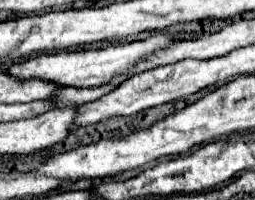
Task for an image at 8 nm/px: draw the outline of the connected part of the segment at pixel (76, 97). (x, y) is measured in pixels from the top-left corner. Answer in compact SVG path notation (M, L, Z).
M120 75L120 77L116 77L116 81L112 81L108 85L102 85L102 87L94 87L94 89L64 87L64 89L60 89L60 93L56 93L56 99L58 99L56 107L62 107L62 105L84 105L84 103L90 103L90 101L96 101L102 95L110 93L114 87L118 87L124 79L128 79L128 77Z

